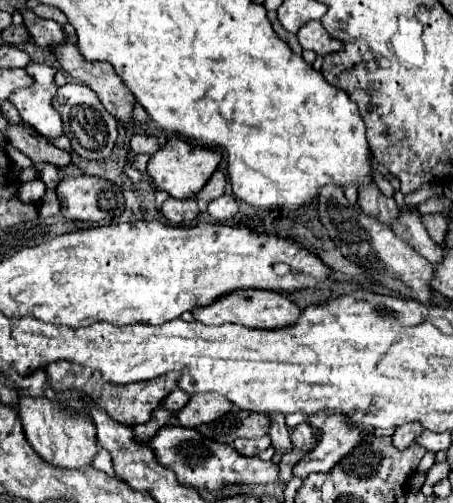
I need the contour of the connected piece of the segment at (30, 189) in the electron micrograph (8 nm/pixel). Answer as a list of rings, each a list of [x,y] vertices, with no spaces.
[[[41,179],[22,183],[17,191],[17,197],[23,202],[38,203],[44,196],[47,187]]]

